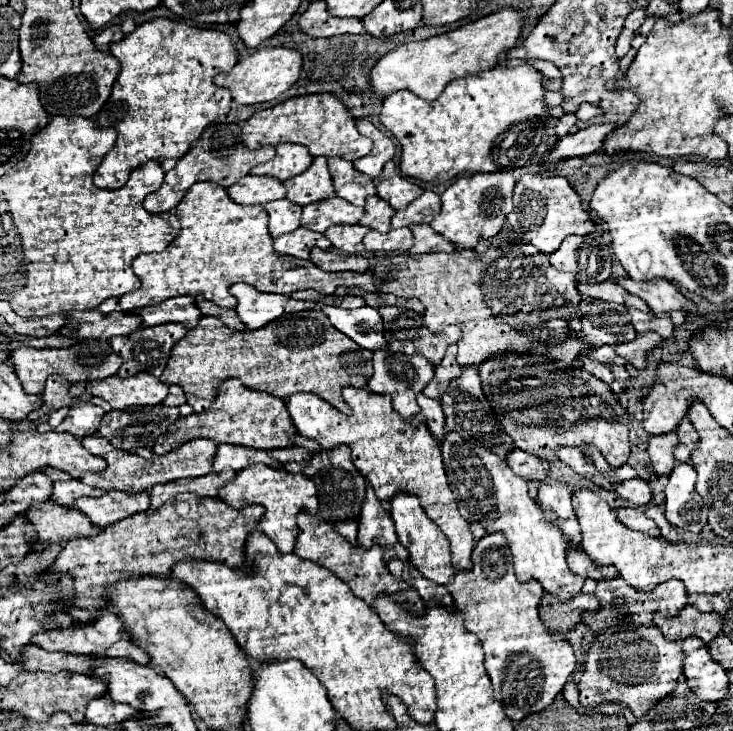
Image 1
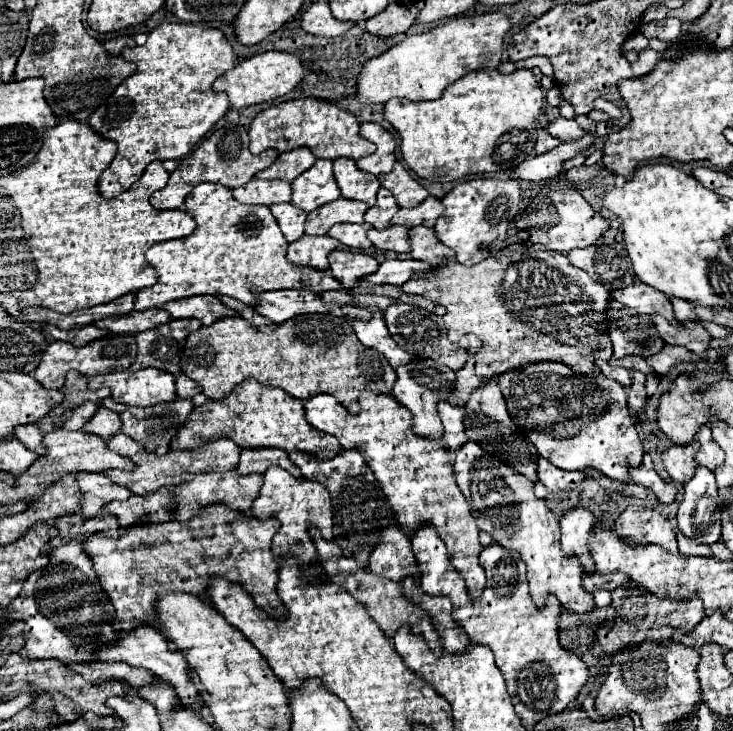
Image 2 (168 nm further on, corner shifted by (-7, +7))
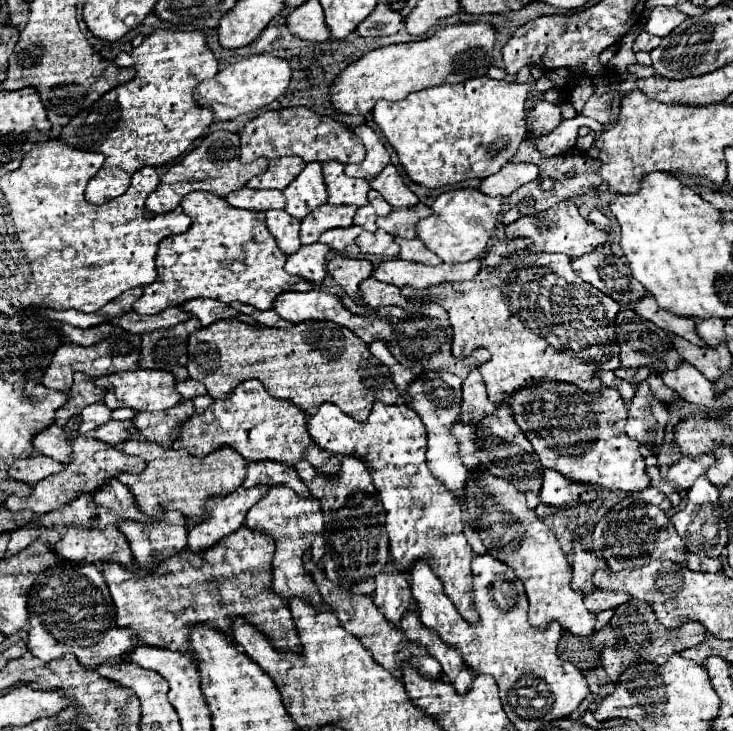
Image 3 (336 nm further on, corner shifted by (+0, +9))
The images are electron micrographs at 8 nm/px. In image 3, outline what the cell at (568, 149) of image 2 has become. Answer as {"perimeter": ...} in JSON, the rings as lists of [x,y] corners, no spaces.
{"perimeter":[[[507,163],[495,175],[481,181],[479,191],[491,197],[509,197],[523,183],[535,181],[539,175],[533,163]]]}

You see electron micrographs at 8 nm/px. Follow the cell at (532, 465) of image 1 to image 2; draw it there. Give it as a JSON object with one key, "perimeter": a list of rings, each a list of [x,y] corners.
{"perimeter":[[[538,459],[538,481],[544,483],[550,491],[564,491],[576,487],[584,479],[582,471],[562,471],[546,459]]]}

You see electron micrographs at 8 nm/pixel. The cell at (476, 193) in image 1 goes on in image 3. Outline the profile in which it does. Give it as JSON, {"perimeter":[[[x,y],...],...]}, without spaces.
{"perimeter":[[[453,189],[441,193],[431,205],[433,213],[427,219],[419,221],[417,237],[427,245],[427,249],[437,253],[445,263],[465,263],[475,257],[485,257],[483,253],[491,239],[495,223],[507,211],[505,205],[507,199],[489,197],[479,189]]]}

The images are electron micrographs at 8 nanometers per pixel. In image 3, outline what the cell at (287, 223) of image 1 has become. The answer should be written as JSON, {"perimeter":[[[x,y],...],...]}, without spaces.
{"perimeter":[[[267,211],[267,229],[271,231],[271,235],[275,237],[279,249],[289,255],[295,253],[301,247],[299,241],[299,219],[287,215],[285,211]]]}

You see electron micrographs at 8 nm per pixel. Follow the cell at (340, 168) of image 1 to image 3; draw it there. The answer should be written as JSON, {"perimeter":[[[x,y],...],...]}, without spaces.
{"perimeter":[[[339,161],[323,163],[323,177],[329,191],[331,205],[367,205],[369,183],[365,179],[351,179],[345,175],[343,165]]]}

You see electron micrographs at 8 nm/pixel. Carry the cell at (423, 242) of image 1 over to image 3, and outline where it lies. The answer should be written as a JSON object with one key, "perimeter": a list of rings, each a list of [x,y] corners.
{"perimeter":[[[399,237],[399,239],[395,239],[397,243],[399,243],[399,247],[401,247],[401,251],[399,251],[399,257],[401,259],[407,259],[407,261],[419,261],[419,263],[425,263],[425,265],[439,265],[441,263],[441,259],[435,255],[435,253],[431,253],[425,245],[423,245],[423,241],[421,239],[403,239],[403,237]]]}

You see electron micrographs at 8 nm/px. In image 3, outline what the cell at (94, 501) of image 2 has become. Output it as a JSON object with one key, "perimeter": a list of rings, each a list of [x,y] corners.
{"perimeter":[[[111,479],[109,485],[99,489],[97,493],[93,493],[93,501],[99,507],[105,507],[105,509],[117,513],[121,519],[153,521],[153,517],[147,517],[145,513],[141,513],[137,509],[137,503],[135,503],[135,497],[131,495],[131,491],[125,485],[121,485],[117,479]]]}

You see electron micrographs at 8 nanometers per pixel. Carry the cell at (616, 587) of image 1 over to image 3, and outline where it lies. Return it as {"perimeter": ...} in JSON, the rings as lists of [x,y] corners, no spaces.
{"perimeter":[[[633,599],[631,603],[625,603],[625,605],[615,609],[615,615],[611,619],[611,627],[621,637],[615,647],[603,649],[603,655],[601,655],[601,665],[607,671],[611,683],[617,683],[621,673],[627,667],[631,667],[631,665],[637,665],[637,663],[657,663],[657,665],[663,665],[663,663],[667,663],[667,659],[673,653],[681,653],[683,649],[701,645],[707,639],[707,629],[703,629],[703,625],[699,625],[695,621],[687,621],[681,627],[667,631],[655,619],[653,609],[649,605],[645,605],[643,601],[637,601],[637,599]]]}

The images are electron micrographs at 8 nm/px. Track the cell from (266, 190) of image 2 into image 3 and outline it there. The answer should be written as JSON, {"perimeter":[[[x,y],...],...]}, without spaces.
{"perimeter":[[[243,187],[227,195],[227,203],[237,209],[251,209],[251,211],[267,211],[267,209],[283,209],[285,197],[281,191],[255,191]]]}

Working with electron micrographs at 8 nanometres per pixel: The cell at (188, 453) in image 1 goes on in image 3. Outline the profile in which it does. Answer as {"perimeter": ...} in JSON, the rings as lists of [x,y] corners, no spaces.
{"perimeter":[[[125,441],[119,447],[123,453],[139,455],[147,461],[147,471],[139,473],[133,479],[131,491],[137,501],[137,507],[149,517],[161,517],[165,511],[181,511],[187,519],[199,521],[203,517],[203,505],[207,497],[221,497],[233,493],[247,475],[247,461],[235,453],[235,449],[217,449],[207,457],[191,457],[185,449],[161,447],[149,441]]]}

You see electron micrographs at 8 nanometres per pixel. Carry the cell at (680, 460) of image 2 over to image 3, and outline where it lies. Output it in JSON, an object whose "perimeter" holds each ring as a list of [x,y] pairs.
{"perimeter":[[[713,455],[681,457],[679,463],[675,463],[675,465],[669,467],[667,481],[671,481],[681,491],[691,489],[691,485],[695,483],[695,479],[701,477],[701,475],[705,475],[711,465],[715,465],[715,457]]]}

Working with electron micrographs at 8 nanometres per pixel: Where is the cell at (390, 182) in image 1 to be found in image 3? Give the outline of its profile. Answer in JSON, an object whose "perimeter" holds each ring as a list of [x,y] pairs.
{"perimeter":[[[387,165],[377,177],[373,177],[369,181],[369,185],[371,185],[371,189],[379,191],[381,197],[391,207],[413,207],[415,203],[419,203],[417,195],[409,191],[403,177],[397,173],[395,165]]]}

